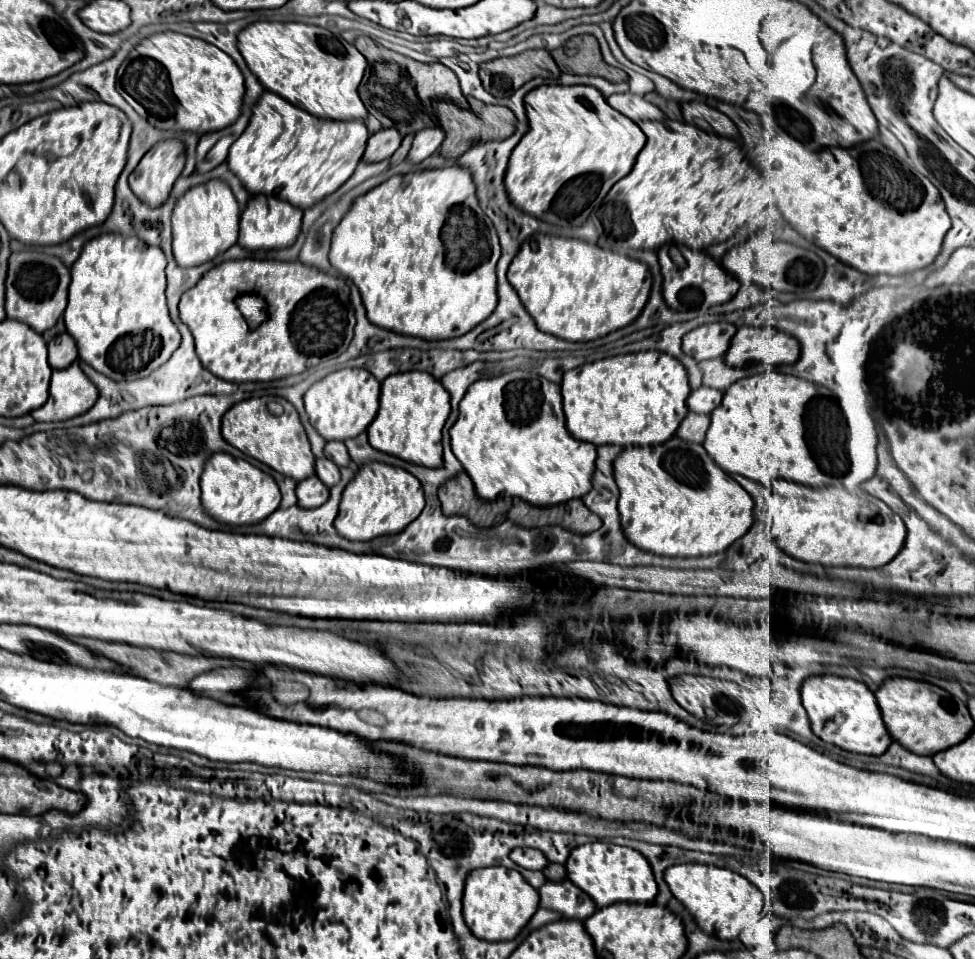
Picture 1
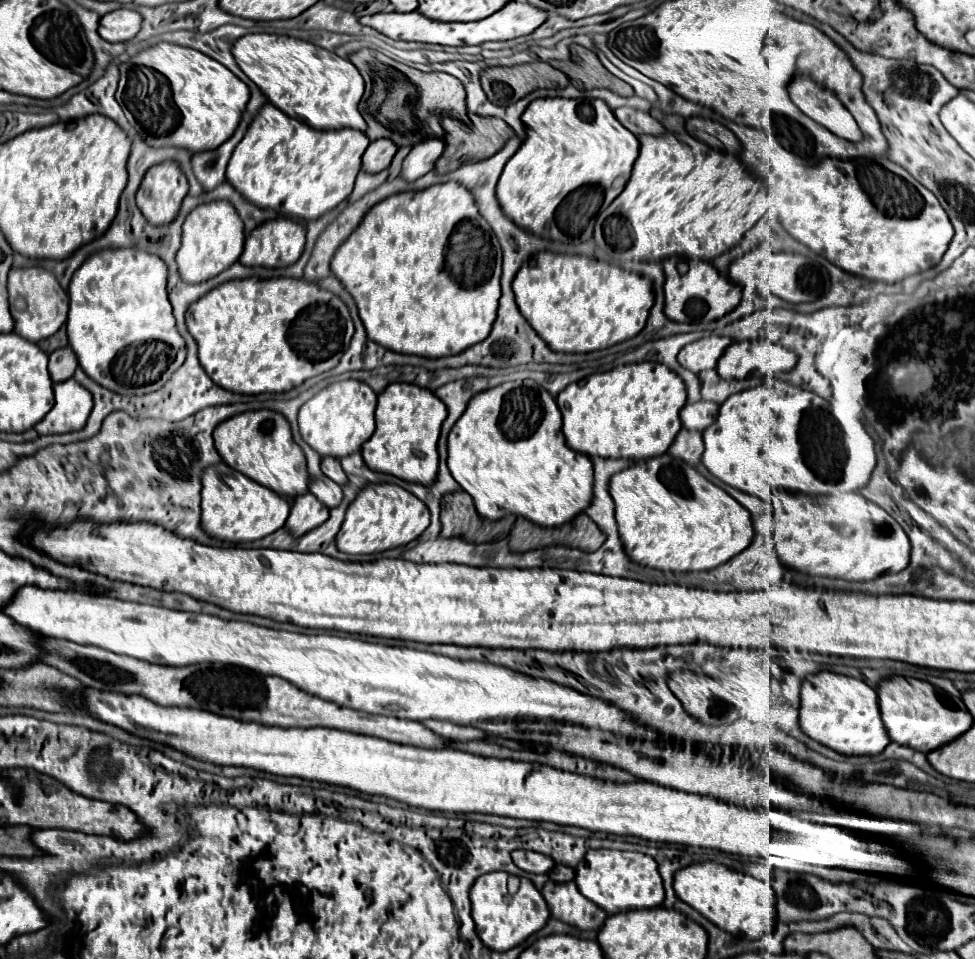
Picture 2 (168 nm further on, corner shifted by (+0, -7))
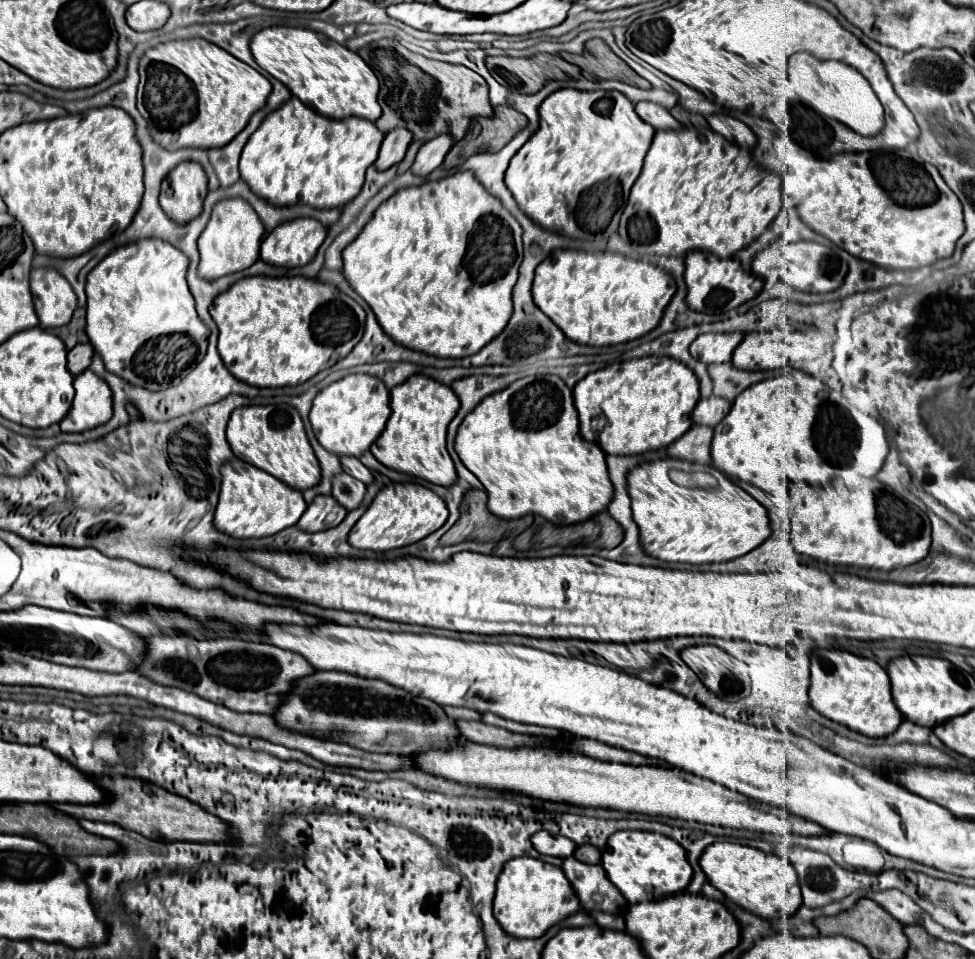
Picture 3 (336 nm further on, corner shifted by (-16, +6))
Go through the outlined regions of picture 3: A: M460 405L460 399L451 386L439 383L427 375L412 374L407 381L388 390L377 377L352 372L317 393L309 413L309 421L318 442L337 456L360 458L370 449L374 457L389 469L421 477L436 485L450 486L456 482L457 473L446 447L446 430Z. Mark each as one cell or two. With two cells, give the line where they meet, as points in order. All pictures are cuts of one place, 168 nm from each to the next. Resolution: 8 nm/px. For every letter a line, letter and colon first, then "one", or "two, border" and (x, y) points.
A: two, border (390, 390), (389, 417), (379, 435), (371, 443), (370, 448)

